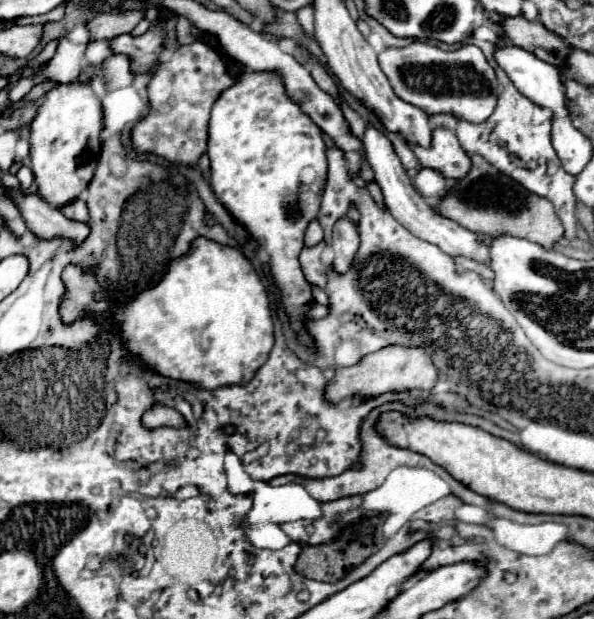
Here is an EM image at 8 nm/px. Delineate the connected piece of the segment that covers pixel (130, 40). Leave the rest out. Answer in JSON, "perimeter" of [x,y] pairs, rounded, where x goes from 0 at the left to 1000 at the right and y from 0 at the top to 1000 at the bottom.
{"perimeter":[[[261,34],[247,53],[227,57],[200,57],[190,63],[190,82],[207,86],[221,99],[221,115],[227,121],[251,118],[268,105],[268,89],[274,82],[274,66],[281,60],[278,34]]]}

